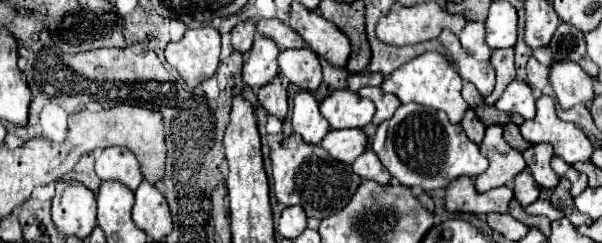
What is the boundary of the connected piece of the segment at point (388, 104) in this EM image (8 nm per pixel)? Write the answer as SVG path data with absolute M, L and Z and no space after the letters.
M364 86L358 94L364 96L364 98L370 98L374 102L374 106L376 106L376 114L374 114L374 120L372 120L374 126L378 126L384 120L388 120L396 112L396 108L400 106L400 100L396 96L392 96L392 94L382 92L382 88Z

